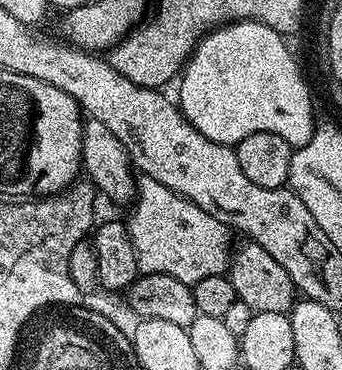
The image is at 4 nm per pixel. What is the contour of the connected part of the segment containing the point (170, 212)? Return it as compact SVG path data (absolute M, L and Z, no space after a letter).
M161 181L140 182L133 201L135 208L129 218L129 230L142 274L161 272L169 277L194 281L228 270L233 254L233 235L217 217L209 217L205 209L173 193L173 189L165 189Z

